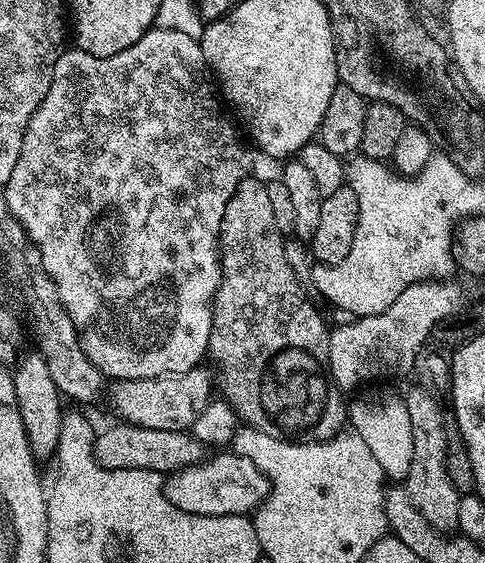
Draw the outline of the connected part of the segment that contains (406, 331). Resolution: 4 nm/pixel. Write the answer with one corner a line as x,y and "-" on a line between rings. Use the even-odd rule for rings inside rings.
448,279
443,280
420,280
417,284
407,286
387,310
383,310
374,316
358,316
350,319
350,324
341,324
329,333
329,359
327,361
327,372
332,383
341,388
357,388
360,384
369,386
372,380
393,380
396,376
409,376
413,370
413,363
417,352
430,339
433,327
439,321
455,316
462,311
466,303
465,292
457,284
449,284

